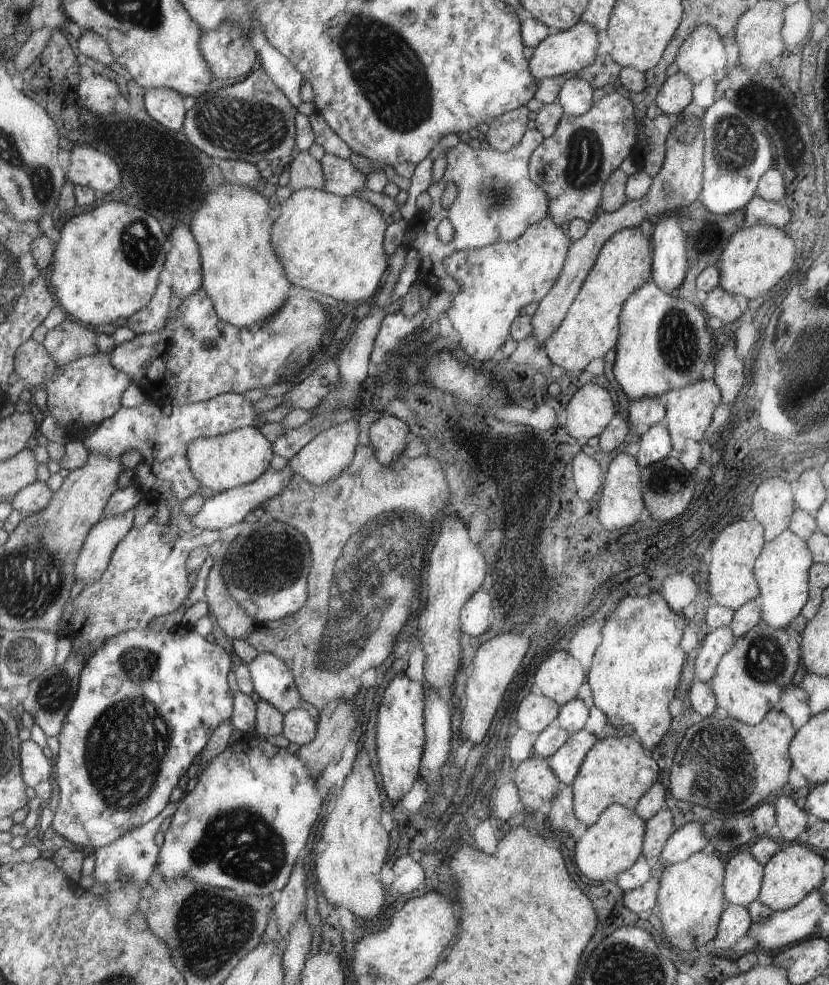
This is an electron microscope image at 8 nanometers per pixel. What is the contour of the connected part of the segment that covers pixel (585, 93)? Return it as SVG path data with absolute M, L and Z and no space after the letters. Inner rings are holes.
M571 78L565 82L565 86L561 88L559 94L559 102L565 108L567 116L585 116L589 110L593 110L595 100L593 100L593 92L595 86L585 80L585 78Z

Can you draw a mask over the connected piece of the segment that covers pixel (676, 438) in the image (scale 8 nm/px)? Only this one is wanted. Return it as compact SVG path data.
M701 378L697 384L691 384L689 388L681 388L681 390L671 390L663 396L665 404L667 404L667 418L669 418L669 432L673 436L673 444L675 450L683 450L687 440L703 440L707 428L711 426L711 422L715 422L715 414L721 406L721 388L717 384L717 380L705 380Z

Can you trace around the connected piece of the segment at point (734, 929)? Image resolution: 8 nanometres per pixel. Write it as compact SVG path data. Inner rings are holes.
M727 906L721 914L721 930L715 938L715 954L721 956L725 950L731 952L731 946L737 944L739 938L747 936L751 926L753 922L745 906Z

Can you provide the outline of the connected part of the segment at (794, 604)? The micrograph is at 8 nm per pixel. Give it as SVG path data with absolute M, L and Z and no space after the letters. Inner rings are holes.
M791 530L781 532L773 542L765 540L761 554L755 560L753 566L753 578L759 586L759 598L751 600L749 604L743 604L739 610L733 612L733 620L729 624L731 632L739 638L745 636L751 628L755 628L759 622L769 624L775 630L785 630L785 626L797 616L801 608L809 602L809 568L811 558L809 546L805 540L801 540Z

